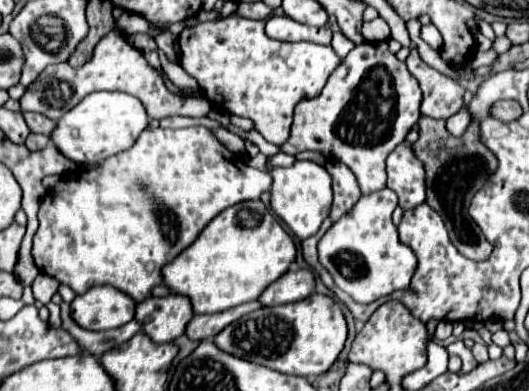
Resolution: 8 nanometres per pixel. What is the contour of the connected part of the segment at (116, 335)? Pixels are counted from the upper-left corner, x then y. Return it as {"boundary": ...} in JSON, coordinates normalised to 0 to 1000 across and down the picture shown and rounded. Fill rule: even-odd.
{"boundary":[[[117,772],[113,788],[117,788],[117,839],[129,844],[129,849],[151,875],[151,885],[163,890],[163,895],[166,895],[170,905],[178,905],[178,910],[189,910],[189,905],[197,905],[200,895],[212,895],[212,890],[227,885],[231,875],[246,870],[246,864],[265,844],[265,834],[257,829],[257,818],[250,818],[246,829],[234,829],[231,839],[219,839],[219,844],[212,844],[212,849],[170,849],[170,844],[151,839],[151,834],[136,818],[136,808],[132,808],[132,783],[129,783],[125,772]]]}

